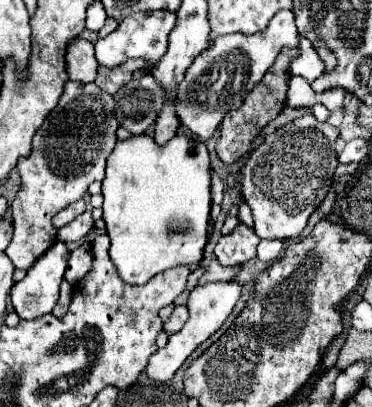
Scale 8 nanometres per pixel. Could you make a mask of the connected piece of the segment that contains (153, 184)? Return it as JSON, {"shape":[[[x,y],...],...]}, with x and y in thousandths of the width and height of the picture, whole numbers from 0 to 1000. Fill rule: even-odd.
{"shape":[[[398,329],[382,334],[349,334],[344,344],[312,349],[312,364],[301,369],[301,383],[290,383],[290,403],[285,403],[285,432],[274,442],[274,482],[280,482],[280,545],[285,545],[285,570],[296,580],[296,639],[317,663],[317,678],[339,693],[339,698],[392,698],[409,678],[419,678],[425,668],[441,668],[452,658],[468,658],[478,649],[532,649],[543,634],[543,614],[548,600],[556,597],[556,555],[559,536],[565,536],[565,388],[559,388],[559,369],[554,354],[527,344],[527,339],[505,339],[505,334],[468,334],[462,344],[452,344],[452,354],[430,359],[419,354],[419,344]]]}

